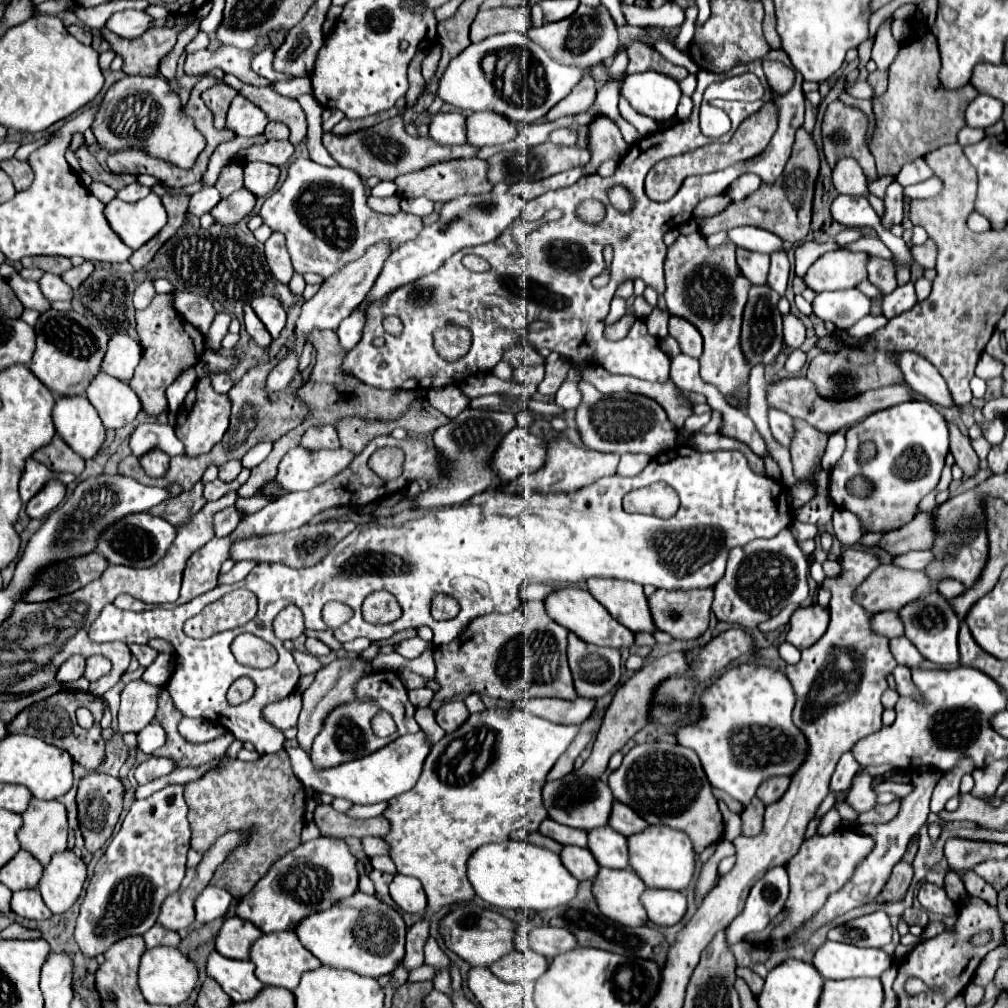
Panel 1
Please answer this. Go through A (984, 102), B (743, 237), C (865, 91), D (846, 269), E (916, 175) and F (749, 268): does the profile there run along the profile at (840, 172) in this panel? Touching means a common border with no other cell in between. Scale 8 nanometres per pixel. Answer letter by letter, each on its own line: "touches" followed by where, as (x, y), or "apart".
A: apart
B: apart
C: apart
D: apart
E: apart
F: apart

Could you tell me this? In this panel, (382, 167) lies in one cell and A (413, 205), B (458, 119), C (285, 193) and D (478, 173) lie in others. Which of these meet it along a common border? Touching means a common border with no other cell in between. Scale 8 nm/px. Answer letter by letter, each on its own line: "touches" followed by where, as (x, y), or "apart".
A: apart
B: touches (444, 144)
C: touches (352, 170)
D: touches (432, 164)

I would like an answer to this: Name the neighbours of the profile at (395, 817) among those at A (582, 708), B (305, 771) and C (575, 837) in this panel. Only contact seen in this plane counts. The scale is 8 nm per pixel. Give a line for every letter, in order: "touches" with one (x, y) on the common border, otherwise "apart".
A: touches (555, 722)
B: touches (417, 779)
C: touches (541, 822)

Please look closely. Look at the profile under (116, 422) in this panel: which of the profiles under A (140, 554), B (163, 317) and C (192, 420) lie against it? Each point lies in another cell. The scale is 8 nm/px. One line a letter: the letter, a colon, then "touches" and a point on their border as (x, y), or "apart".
A: apart
B: touches (136, 394)
C: apart

